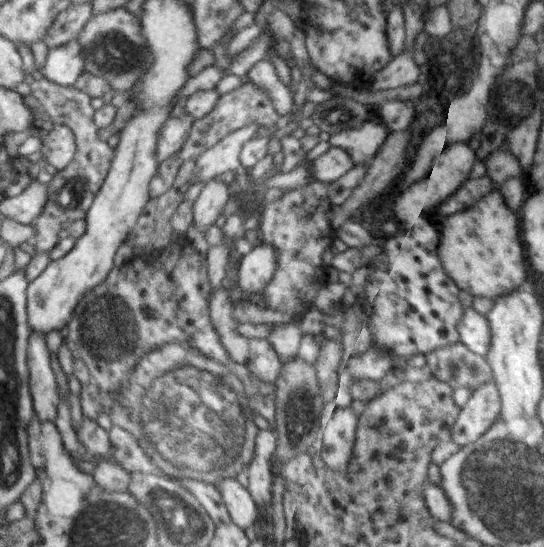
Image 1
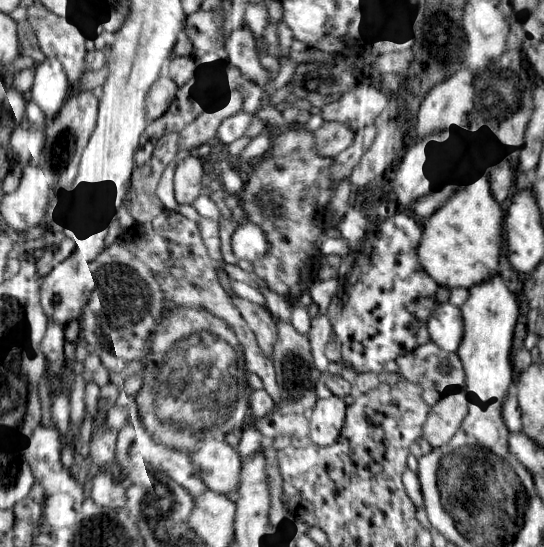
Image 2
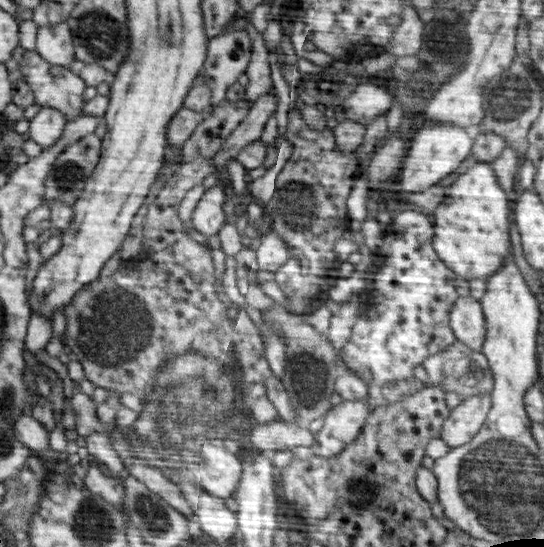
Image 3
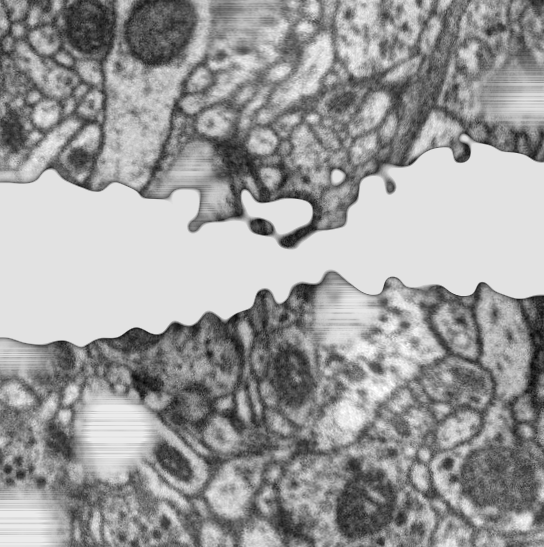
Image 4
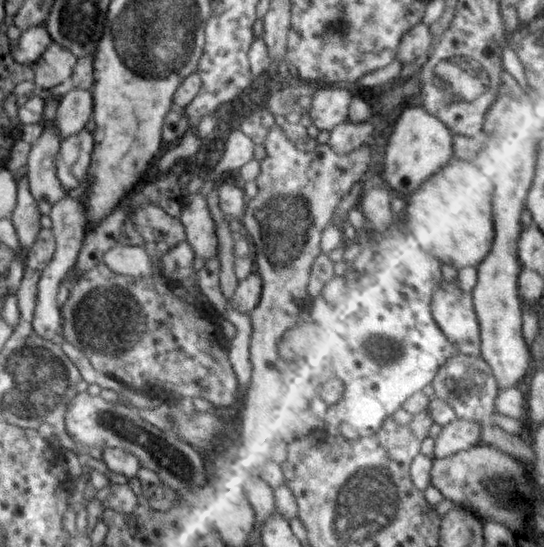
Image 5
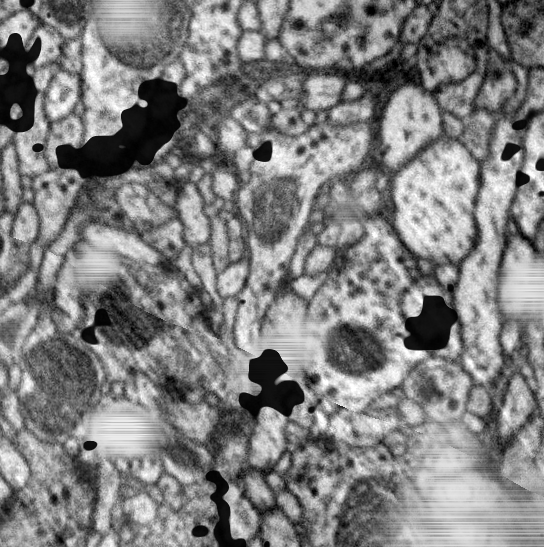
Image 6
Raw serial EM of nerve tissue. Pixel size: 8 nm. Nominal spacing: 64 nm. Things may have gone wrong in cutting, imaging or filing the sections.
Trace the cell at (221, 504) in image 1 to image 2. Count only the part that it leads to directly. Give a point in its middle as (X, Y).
(130, 452)

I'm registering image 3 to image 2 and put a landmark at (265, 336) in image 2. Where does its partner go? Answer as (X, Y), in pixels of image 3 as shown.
(277, 344)

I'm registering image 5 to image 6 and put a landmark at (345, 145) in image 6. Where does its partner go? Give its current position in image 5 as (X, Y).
(351, 164)

